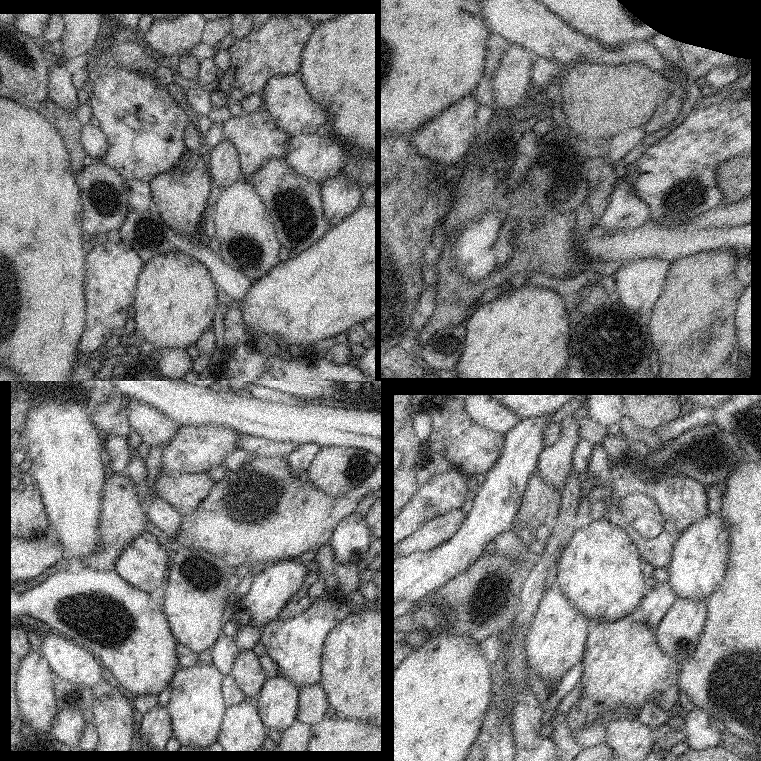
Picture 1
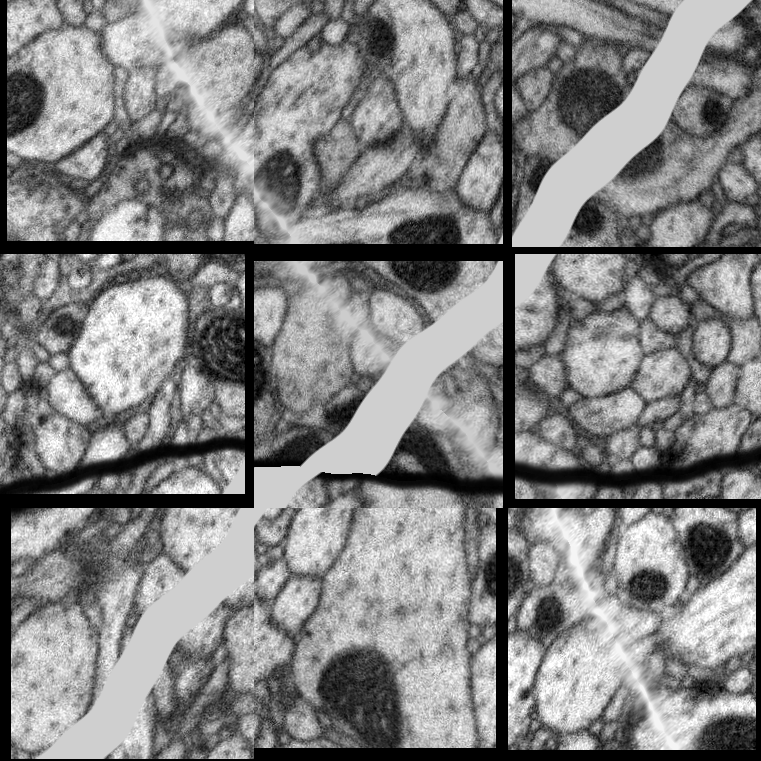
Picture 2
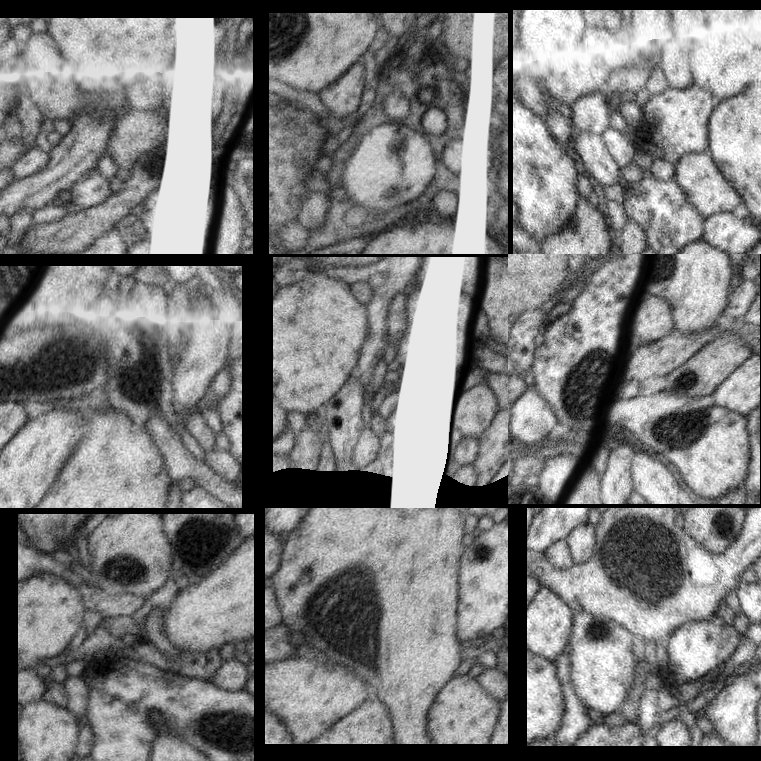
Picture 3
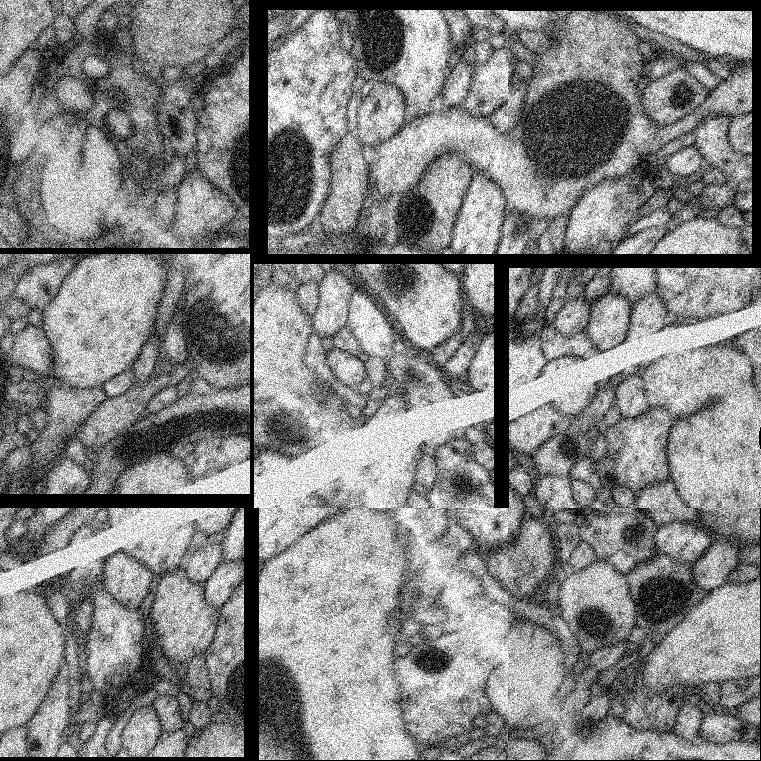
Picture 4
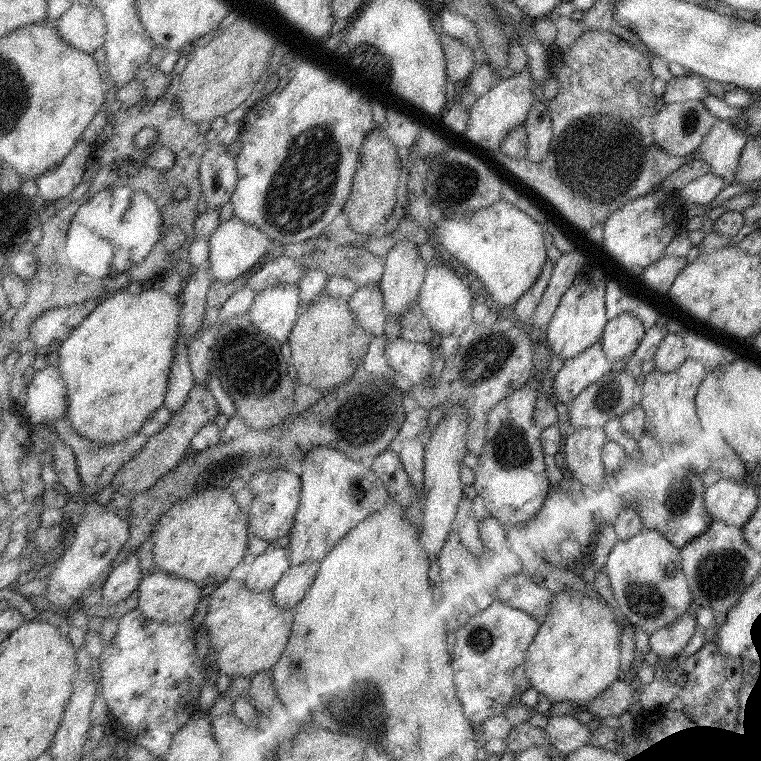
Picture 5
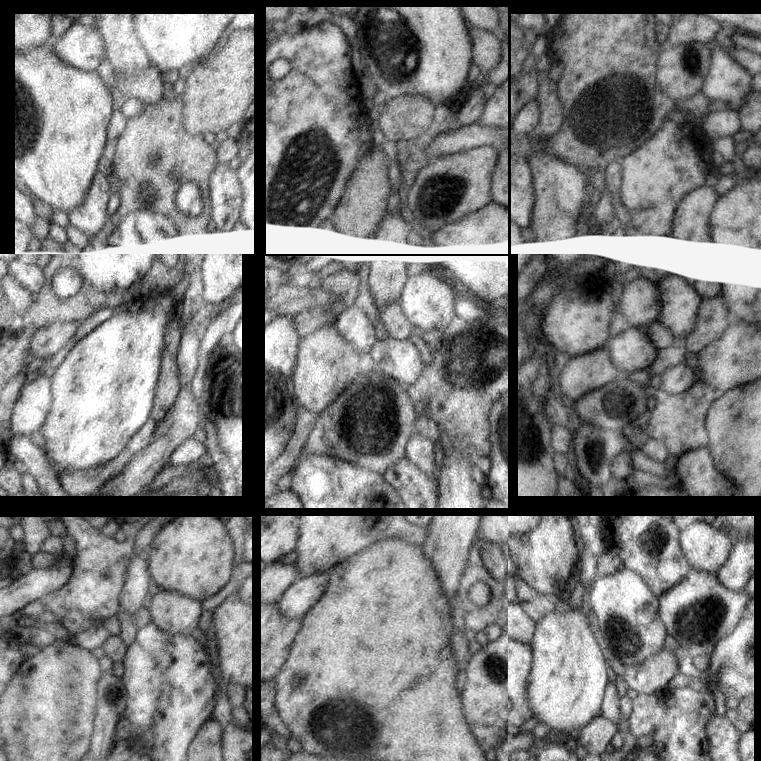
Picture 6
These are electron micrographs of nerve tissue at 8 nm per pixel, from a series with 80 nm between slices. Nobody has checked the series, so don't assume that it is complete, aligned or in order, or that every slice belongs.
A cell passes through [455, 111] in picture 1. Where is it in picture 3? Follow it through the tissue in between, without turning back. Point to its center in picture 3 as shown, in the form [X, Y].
[344, 98]

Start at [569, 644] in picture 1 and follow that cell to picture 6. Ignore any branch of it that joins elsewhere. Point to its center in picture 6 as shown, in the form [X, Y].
[179, 615]

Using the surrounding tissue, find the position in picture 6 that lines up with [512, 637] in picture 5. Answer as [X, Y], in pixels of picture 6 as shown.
[509, 669]

